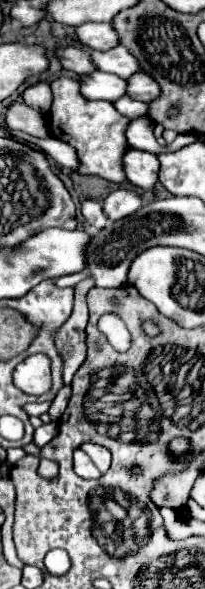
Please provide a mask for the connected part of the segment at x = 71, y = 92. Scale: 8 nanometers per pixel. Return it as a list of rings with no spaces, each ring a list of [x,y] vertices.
[[[57,77],[51,83],[53,89],[53,105],[47,115],[47,125],[51,135],[63,139],[73,145],[79,153],[79,173],[83,175],[99,175],[111,183],[125,183],[127,177],[123,173],[123,153],[127,153],[129,143],[125,131],[131,119],[123,117],[113,103],[109,101],[89,101],[81,95],[81,85],[73,77]]]

